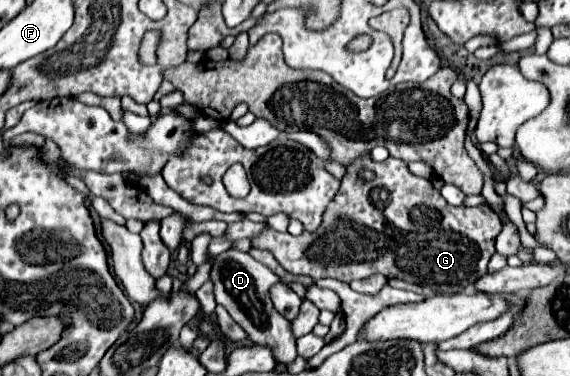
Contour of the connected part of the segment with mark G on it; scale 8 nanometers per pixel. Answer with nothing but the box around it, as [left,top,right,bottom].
[252,152,502,294]

